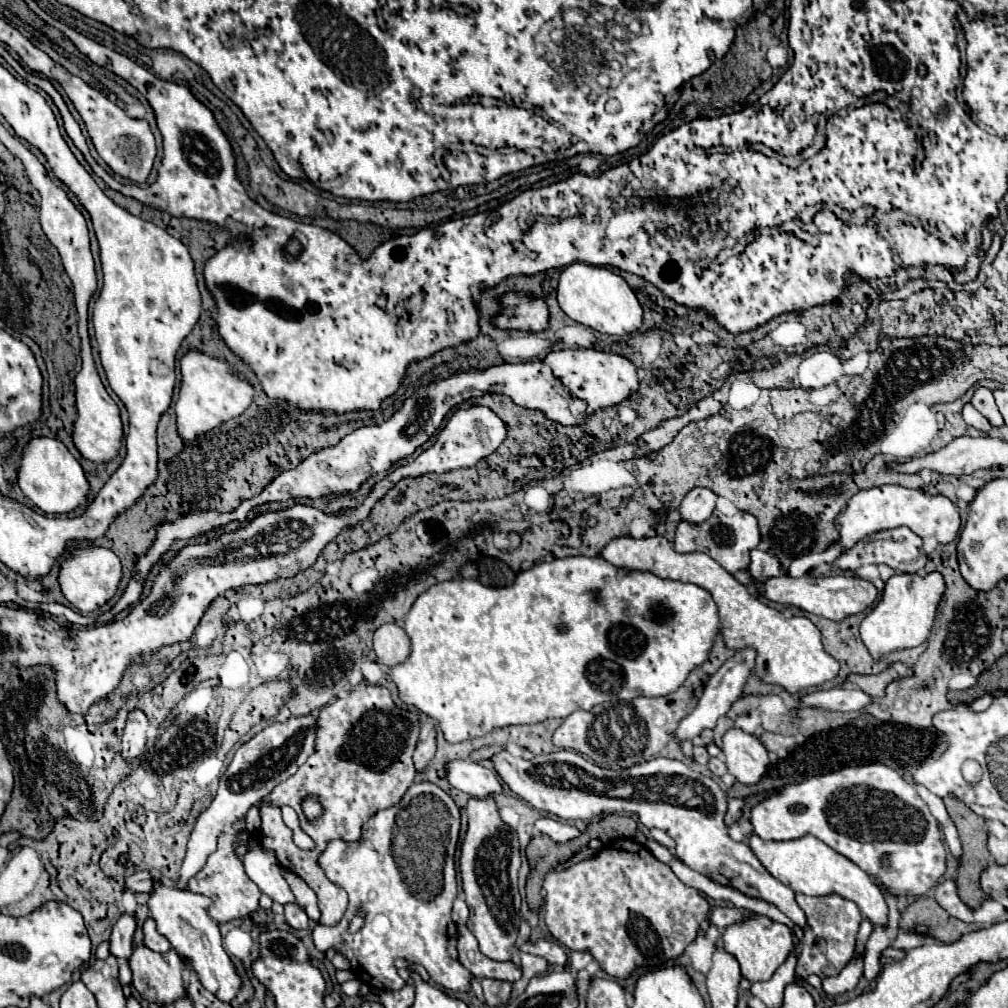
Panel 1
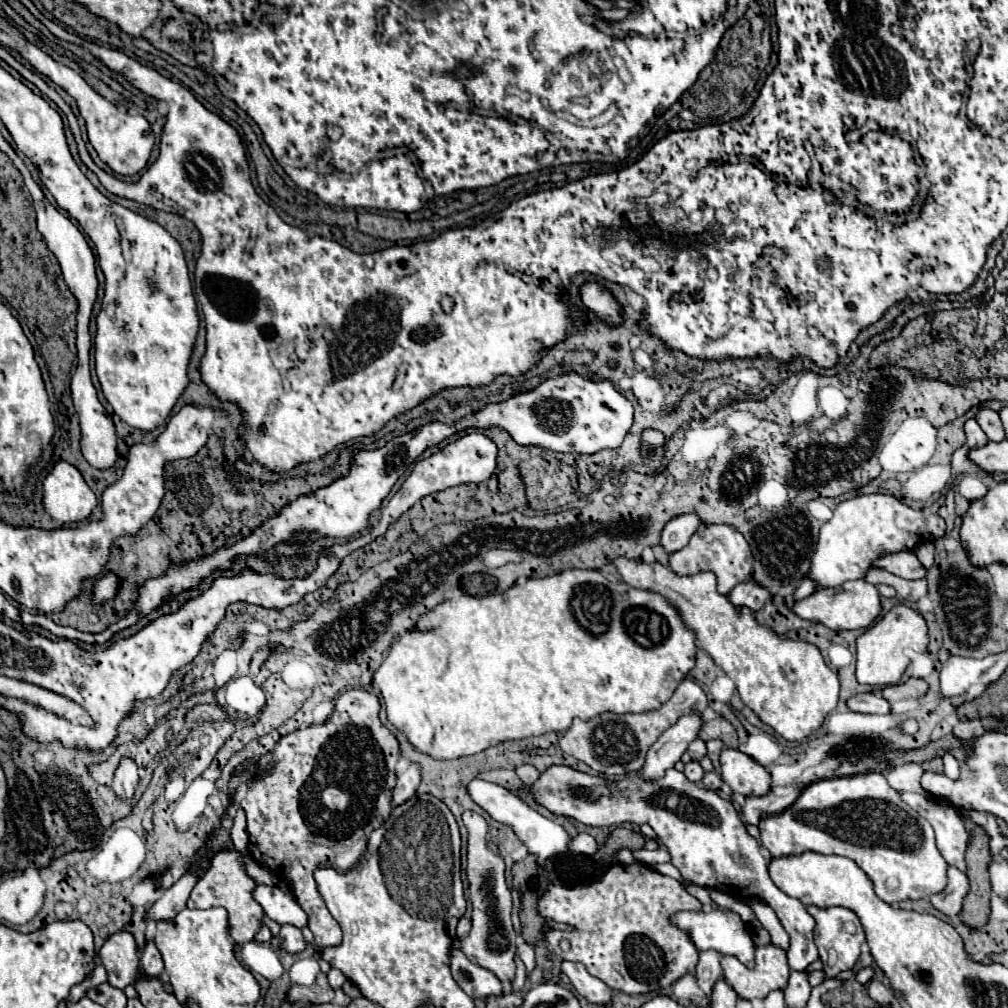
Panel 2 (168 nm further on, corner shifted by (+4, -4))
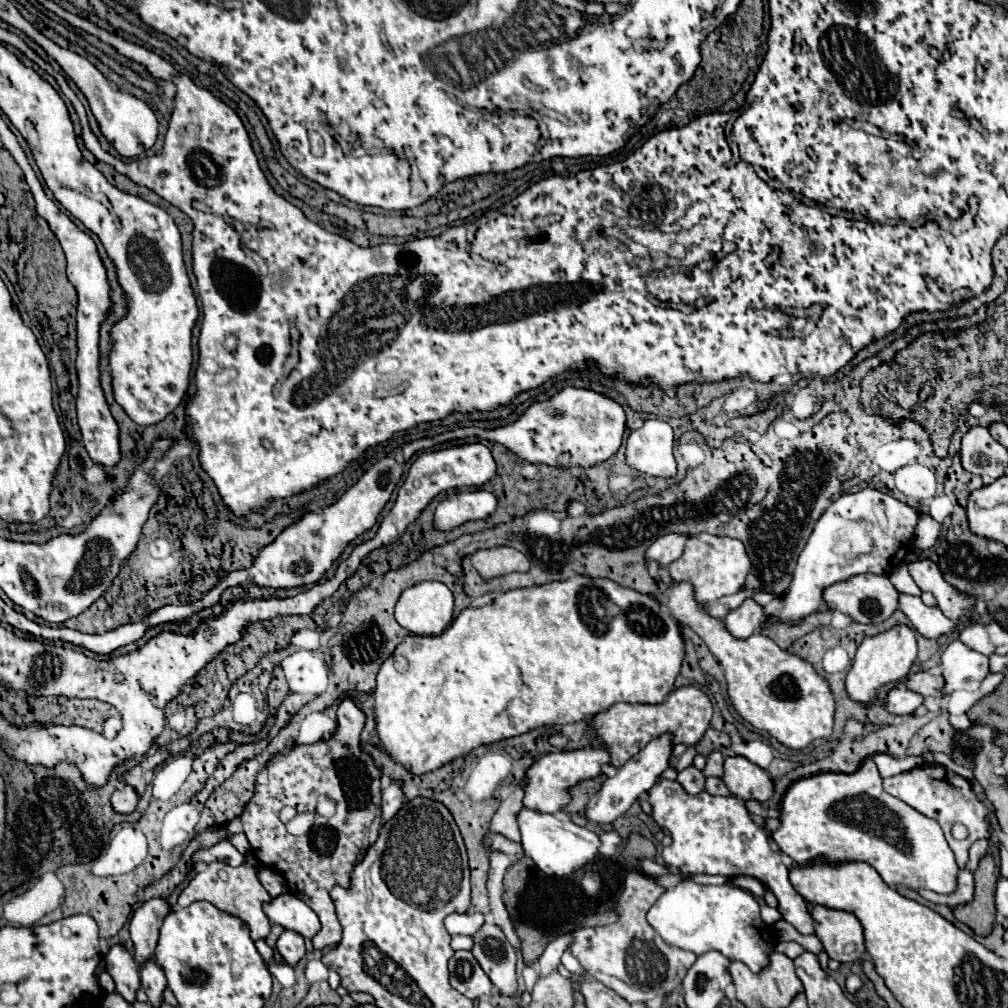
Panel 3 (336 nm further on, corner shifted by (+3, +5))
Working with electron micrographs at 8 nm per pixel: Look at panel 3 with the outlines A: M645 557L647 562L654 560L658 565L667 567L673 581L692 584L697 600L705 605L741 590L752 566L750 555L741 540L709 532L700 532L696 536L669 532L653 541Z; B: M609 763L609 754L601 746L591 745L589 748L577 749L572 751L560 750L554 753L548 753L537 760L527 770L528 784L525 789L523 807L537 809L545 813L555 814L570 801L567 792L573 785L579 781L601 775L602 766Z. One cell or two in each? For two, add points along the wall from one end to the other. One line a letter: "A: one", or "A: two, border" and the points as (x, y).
A: two, border (689, 536), (683, 547), (683, 552), (667, 567)
B: one

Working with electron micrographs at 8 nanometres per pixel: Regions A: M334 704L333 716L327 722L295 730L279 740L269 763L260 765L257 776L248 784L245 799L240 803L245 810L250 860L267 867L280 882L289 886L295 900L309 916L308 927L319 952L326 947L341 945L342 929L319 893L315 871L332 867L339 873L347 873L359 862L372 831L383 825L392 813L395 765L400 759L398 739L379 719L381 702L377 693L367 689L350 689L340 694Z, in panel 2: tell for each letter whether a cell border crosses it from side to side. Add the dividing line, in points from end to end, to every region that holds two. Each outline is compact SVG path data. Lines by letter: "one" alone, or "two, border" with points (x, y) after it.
A: one

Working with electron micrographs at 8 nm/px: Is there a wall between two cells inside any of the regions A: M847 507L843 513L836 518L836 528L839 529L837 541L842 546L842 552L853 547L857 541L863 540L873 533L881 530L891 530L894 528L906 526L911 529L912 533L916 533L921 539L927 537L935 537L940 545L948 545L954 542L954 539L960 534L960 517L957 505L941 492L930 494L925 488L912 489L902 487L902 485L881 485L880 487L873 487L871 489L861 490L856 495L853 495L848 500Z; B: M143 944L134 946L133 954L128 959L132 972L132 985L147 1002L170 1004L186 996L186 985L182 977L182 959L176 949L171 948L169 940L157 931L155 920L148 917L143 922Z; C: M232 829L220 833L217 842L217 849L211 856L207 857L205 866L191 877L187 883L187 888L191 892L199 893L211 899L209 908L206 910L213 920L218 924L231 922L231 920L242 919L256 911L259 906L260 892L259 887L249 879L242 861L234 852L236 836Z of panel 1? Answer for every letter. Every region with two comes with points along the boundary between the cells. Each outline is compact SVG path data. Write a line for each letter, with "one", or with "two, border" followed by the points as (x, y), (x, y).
A: one
B: two, border (143, 944), (157, 952), (164, 952), (172, 948)
C: one

